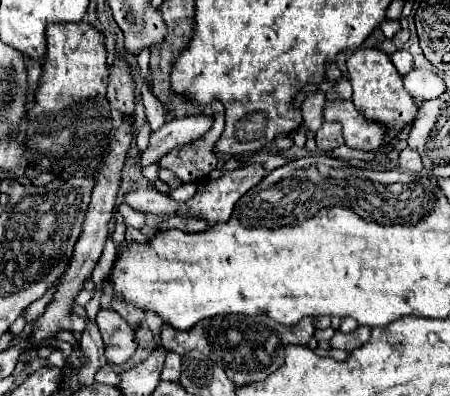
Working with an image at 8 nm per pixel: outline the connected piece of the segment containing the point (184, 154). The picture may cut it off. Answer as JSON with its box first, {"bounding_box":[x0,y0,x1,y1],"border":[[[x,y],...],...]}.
{"bounding_box":[157,102,223,182],"border":[[[215,102],[207,106],[207,116],[213,118],[213,126],[201,136],[201,140],[183,144],[183,148],[173,148],[157,162],[161,168],[173,170],[181,182],[199,182],[207,178],[217,166],[218,158],[213,154],[211,146],[223,132],[223,104]]]}

